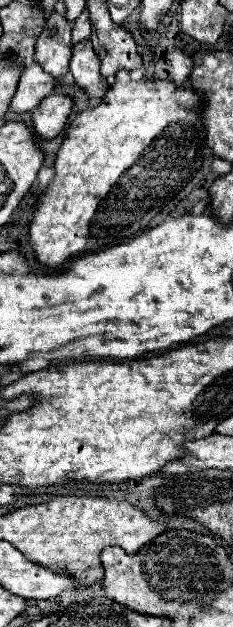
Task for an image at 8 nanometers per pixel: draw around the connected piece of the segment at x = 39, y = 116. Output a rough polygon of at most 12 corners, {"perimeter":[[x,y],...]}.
{"perimeter":[[46,96],[32,112],[42,140],[58,136],[72,98]]}

